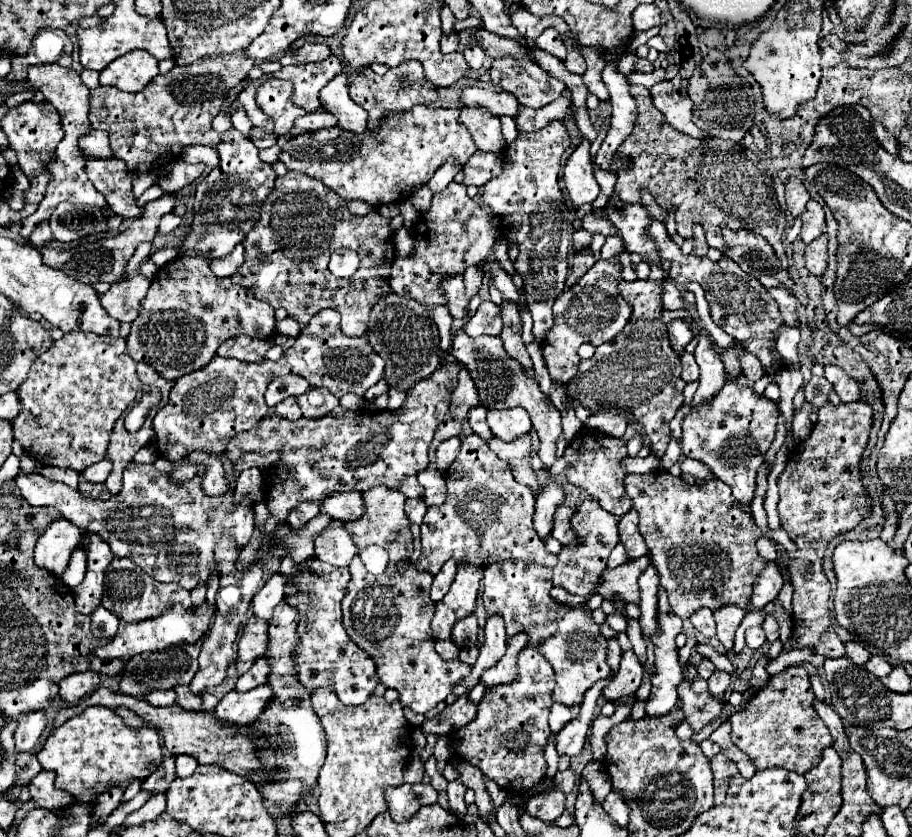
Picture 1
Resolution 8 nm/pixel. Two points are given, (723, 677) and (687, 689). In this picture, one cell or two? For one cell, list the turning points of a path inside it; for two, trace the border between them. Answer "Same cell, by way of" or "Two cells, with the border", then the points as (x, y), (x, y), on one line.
Two cells, with the border (707, 681), (708, 688), (710, 689), (710, 694), (712, 696), (715, 696), (715, 699), (724, 699)

